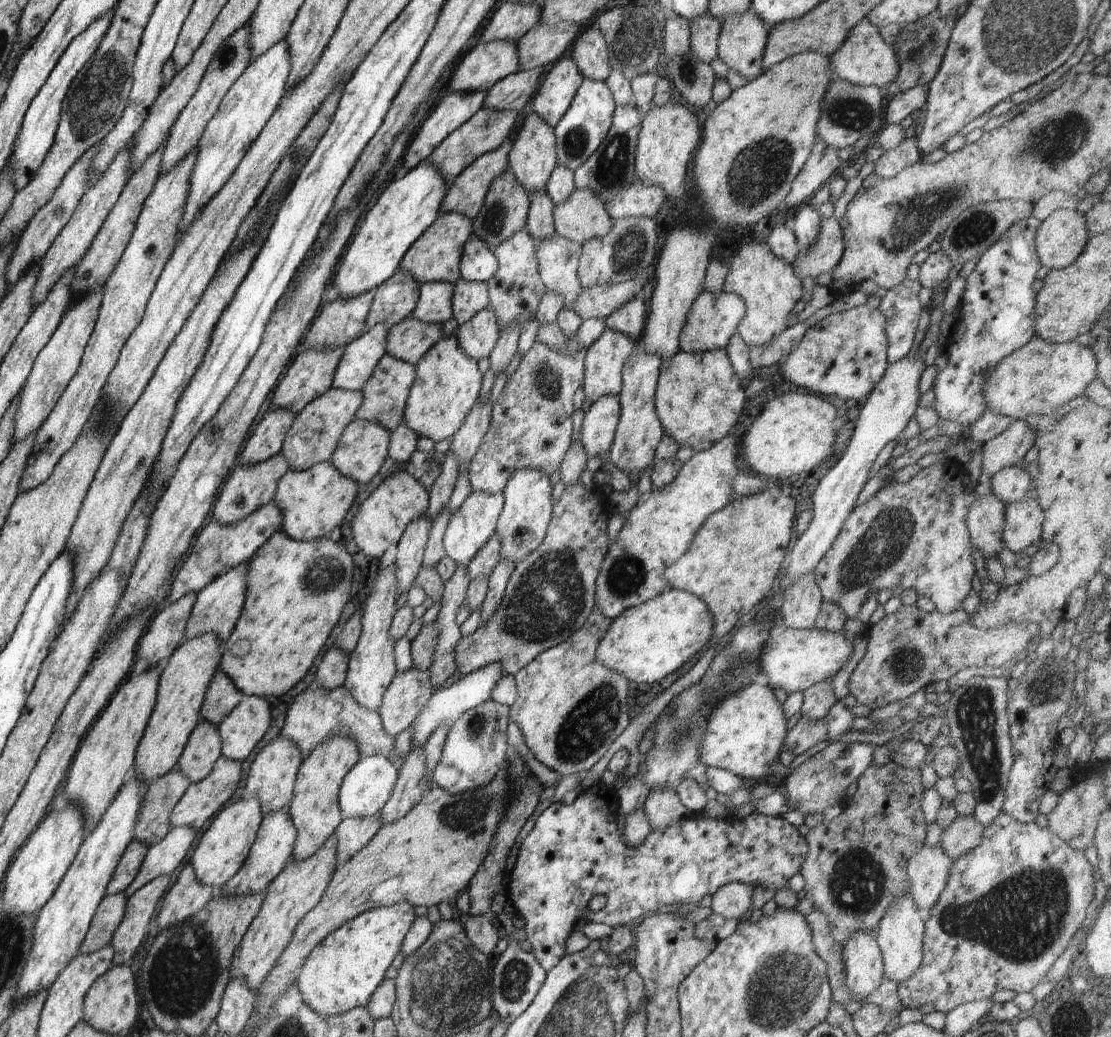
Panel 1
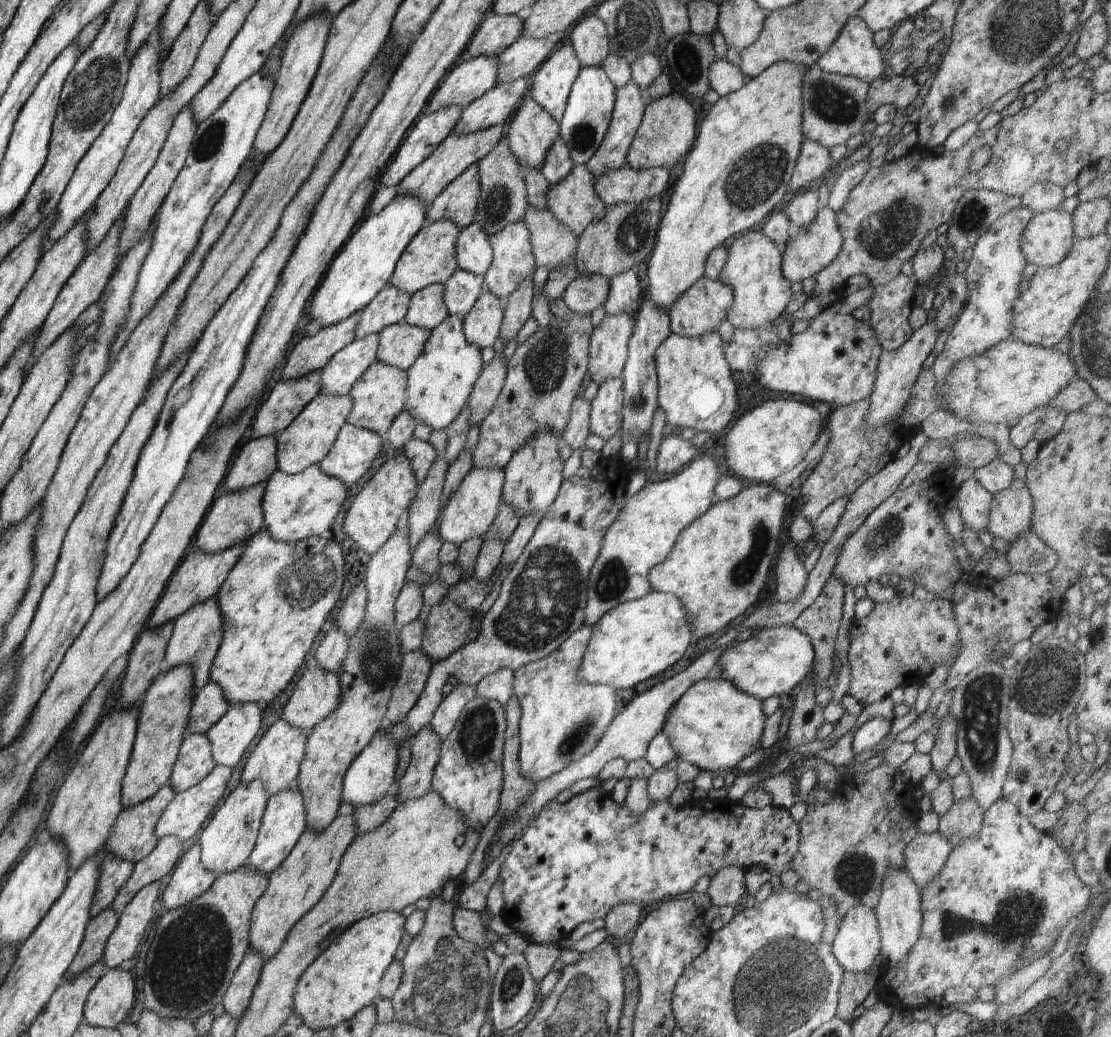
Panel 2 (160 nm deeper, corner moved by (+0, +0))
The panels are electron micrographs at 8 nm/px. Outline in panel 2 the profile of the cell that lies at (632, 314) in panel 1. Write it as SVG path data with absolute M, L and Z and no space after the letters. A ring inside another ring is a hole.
M632 269L618 273L609 279L610 290L603 304L605 312L616 314L627 312L631 318L635 316L640 306L640 280Z

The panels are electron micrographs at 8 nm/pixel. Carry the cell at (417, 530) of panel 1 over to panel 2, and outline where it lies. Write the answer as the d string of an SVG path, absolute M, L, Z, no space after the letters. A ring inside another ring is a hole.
M433 430L431 437L427 441L435 448L437 457L434 459L424 482L419 484L416 496L409 506L407 524L411 552L420 544L425 534L437 522L442 506L441 494L449 467L445 457L447 445L447 434L445 431Z

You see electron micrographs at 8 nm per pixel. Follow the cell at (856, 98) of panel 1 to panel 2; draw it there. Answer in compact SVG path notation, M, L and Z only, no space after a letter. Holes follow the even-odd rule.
M817 63L810 65L803 78L803 134L828 149L837 144L844 144L848 138L860 132L871 119L865 103L869 88L869 83L859 78L827 73Z

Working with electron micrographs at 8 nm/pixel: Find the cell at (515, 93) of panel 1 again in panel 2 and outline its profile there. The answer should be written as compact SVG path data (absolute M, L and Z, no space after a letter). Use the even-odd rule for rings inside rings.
M524 77L514 82L497 84L461 111L453 132L467 135L504 124L512 110L528 94L529 87L530 79Z

